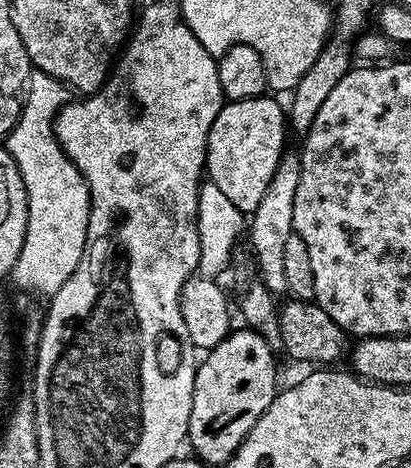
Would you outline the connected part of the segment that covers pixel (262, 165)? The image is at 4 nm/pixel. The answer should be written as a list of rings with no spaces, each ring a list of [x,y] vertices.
[[[264,95],[243,102],[227,101],[207,136],[206,176],[244,215],[254,213],[257,203],[261,203],[285,152],[283,136],[289,133],[285,109],[274,100],[274,96]]]

